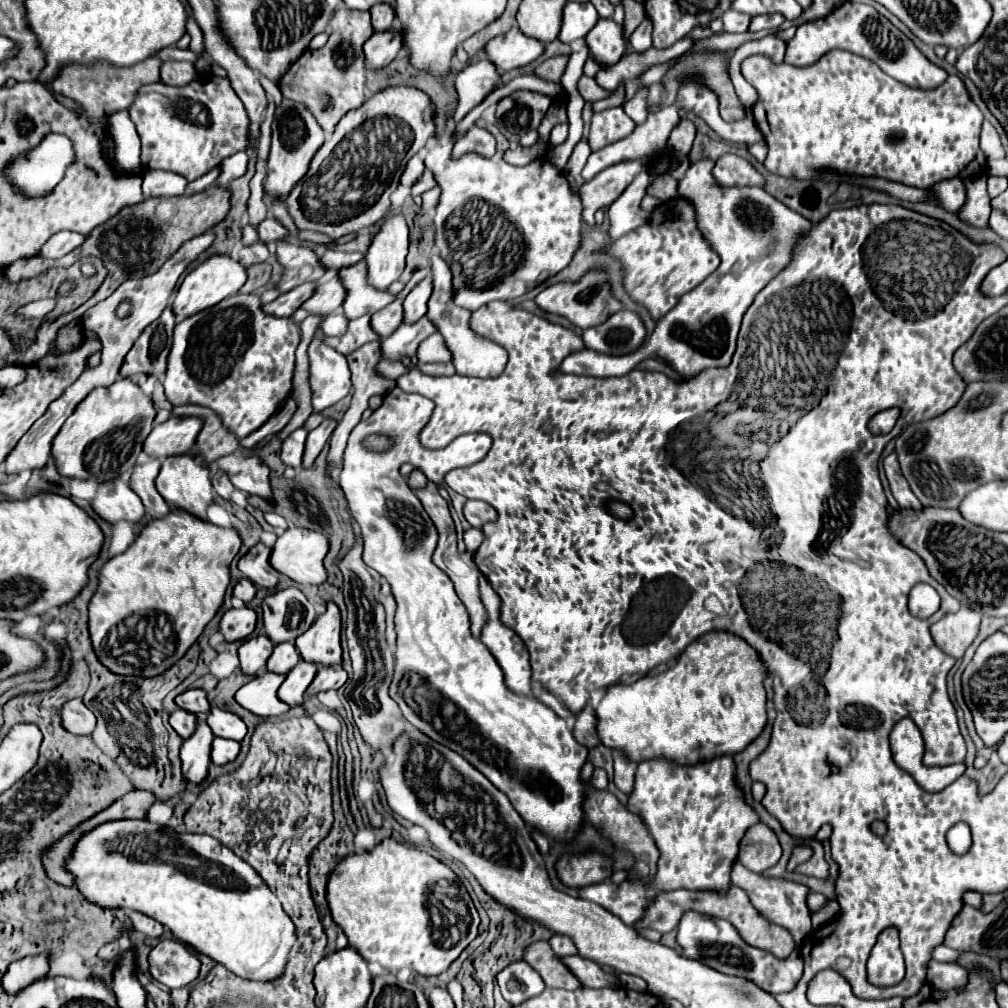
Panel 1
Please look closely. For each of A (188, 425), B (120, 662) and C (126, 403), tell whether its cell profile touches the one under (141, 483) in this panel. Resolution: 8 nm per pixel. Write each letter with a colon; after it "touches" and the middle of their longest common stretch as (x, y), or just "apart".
A: touches (150, 455)
B: touches (163, 515)
C: touches (135, 464)

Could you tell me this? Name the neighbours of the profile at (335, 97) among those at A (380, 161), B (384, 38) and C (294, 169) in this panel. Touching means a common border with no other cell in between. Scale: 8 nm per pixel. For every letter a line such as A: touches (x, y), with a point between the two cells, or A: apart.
A: touches (344, 115)
B: touches (363, 50)
C: touches (310, 112)

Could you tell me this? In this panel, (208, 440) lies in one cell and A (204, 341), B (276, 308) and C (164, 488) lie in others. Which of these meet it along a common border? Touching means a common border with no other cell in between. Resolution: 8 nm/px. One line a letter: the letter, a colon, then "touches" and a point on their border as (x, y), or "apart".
A: touches (215, 413)
B: apart
C: touches (200, 459)

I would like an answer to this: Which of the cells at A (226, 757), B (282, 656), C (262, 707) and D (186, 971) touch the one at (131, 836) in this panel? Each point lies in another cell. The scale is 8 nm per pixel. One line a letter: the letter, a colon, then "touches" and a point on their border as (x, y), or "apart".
A: apart
B: apart
C: apart
D: touches (185, 944)

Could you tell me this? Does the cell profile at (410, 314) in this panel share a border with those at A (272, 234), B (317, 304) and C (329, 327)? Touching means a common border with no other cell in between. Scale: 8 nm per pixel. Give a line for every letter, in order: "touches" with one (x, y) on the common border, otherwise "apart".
A: apart
B: apart
C: apart

